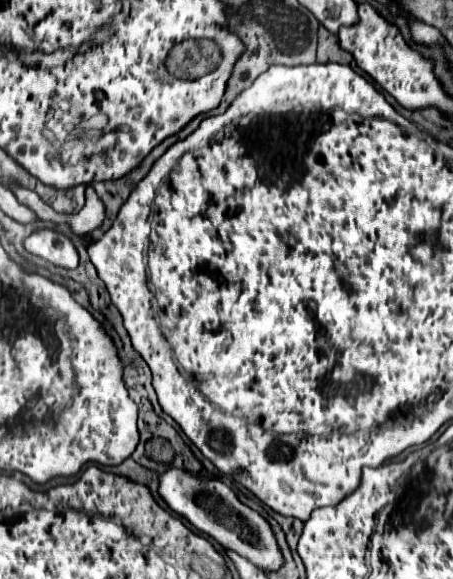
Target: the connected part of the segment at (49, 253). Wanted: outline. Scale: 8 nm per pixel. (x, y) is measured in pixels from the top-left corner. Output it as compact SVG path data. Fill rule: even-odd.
M37 229L25 239L25 249L47 259L53 265L75 269L79 265L79 255L71 239L59 231Z

